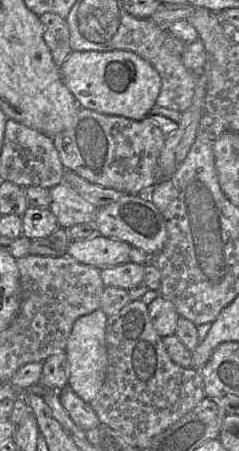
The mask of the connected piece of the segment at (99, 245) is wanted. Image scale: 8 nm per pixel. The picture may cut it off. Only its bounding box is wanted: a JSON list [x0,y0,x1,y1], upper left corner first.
[64,235,132,270]

